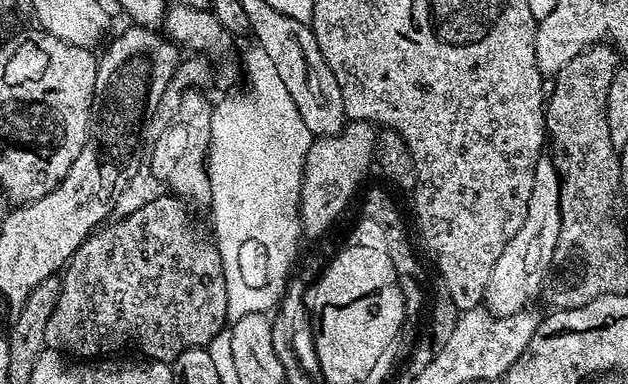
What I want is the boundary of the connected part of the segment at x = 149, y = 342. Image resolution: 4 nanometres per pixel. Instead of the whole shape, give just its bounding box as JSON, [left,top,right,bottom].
[44,195,228,363]

